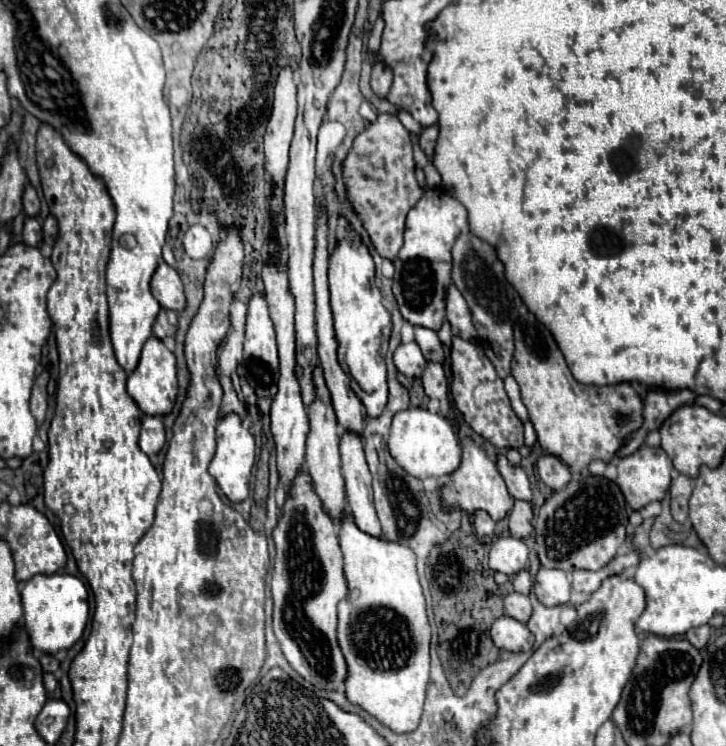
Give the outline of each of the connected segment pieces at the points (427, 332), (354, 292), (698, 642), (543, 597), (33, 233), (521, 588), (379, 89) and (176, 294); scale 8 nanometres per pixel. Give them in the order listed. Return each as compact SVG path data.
M416 325L414 335L416 335L416 343L420 345L420 349L428 361L440 361L440 363L444 361L444 349L442 349L442 343L440 343L436 331Z
M354 235L354 241L338 241L330 255L330 269L328 269L328 283L330 283L330 305L334 313L334 329L336 339L340 343L338 347L338 361L342 369L362 387L366 393L376 393L376 405L366 405L368 417L378 417L386 405L388 399L388 385L386 385L386 351L388 351L388 339L392 333L392 319L386 307L382 305L382 293L378 285L374 283L374 261L368 251L368 247L362 243L358 235Z
M708 625L694 627L694 629L690 629L690 631L686 633L686 639L688 639L688 641L692 641L692 645L694 645L696 649L702 649L702 647L706 647L706 643L708 643L708 637L710 637L710 627L708 627Z
M540 569L534 585L538 601L546 607L570 603L570 583L568 575L560 569Z
M28 217L24 221L24 243L26 245L32 245L32 247L38 247L42 243L42 225L38 223L36 217Z
M526 569L516 573L514 579L512 579L512 587L514 587L514 591L528 595L530 593L530 573Z
M376 61L374 67L372 67L372 81L370 81L370 87L372 91L378 95L378 97L386 97L388 91L390 91L390 85L392 85L392 67L386 65L384 61Z
M160 263L152 275L150 281L150 289L152 295L156 297L156 301L172 311L182 311L186 305L184 299L184 287L182 287L182 279L178 275L178 271L174 267L170 267L168 263Z

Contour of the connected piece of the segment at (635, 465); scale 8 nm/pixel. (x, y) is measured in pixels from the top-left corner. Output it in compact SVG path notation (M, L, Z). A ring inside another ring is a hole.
M642 445L636 453L618 461L618 477L628 505L642 509L652 501L660 501L670 487L672 461L660 447Z

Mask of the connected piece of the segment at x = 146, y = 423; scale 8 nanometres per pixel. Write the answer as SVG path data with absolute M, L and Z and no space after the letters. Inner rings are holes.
M142 415L140 425L142 425L140 449L146 455L158 453L164 447L164 443L166 443L166 433L164 433L162 417L158 417L158 415Z

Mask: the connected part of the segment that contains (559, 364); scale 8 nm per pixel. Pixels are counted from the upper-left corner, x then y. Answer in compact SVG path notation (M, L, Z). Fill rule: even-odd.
M524 313L516 319L514 345L512 377L520 387L538 443L544 453L552 453L570 465L572 473L582 473L594 459L610 461L622 439L642 425L642 399L630 383L604 387L580 385L566 367L552 333L540 325L532 313Z

